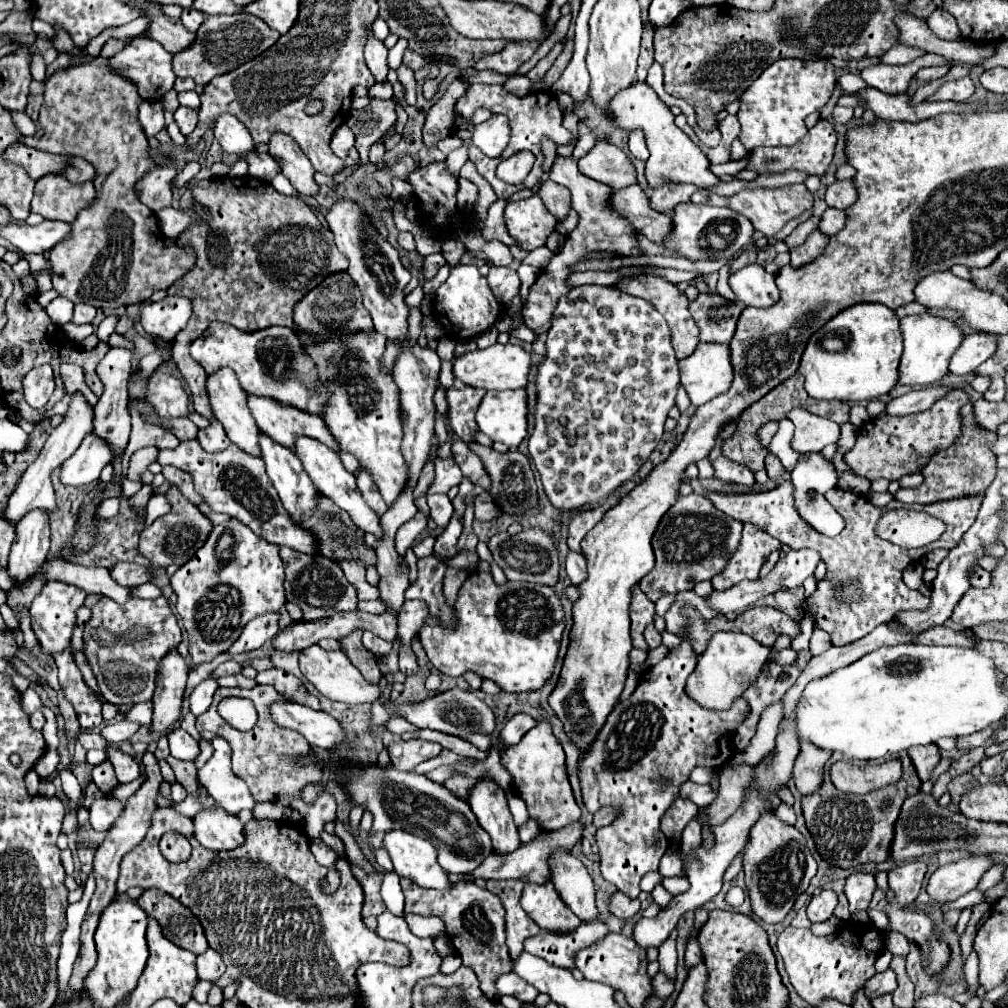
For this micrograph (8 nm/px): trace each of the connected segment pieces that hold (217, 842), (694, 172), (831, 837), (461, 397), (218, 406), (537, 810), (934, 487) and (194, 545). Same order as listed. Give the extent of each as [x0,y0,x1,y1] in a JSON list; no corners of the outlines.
[[193,807,243,851],[609,83,721,189],[803,752,919,867],[447,381,487,443],[205,367,259,455],[501,721,581,831],[897,403,997,503],[139,485,213,569]]

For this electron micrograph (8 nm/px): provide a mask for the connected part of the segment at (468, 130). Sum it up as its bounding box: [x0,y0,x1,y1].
[451,83,573,199]

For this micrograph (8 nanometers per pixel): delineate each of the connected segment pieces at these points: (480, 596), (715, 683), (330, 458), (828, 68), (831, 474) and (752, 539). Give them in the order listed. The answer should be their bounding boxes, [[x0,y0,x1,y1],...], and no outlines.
[[419,581,565,693],[687,631,771,709],[295,435,381,539],[739,59,835,151],[791,453,843,537],[713,525,781,589]]

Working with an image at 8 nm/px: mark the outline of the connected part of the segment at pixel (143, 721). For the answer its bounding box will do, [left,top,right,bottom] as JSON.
[125,703,153,725]

